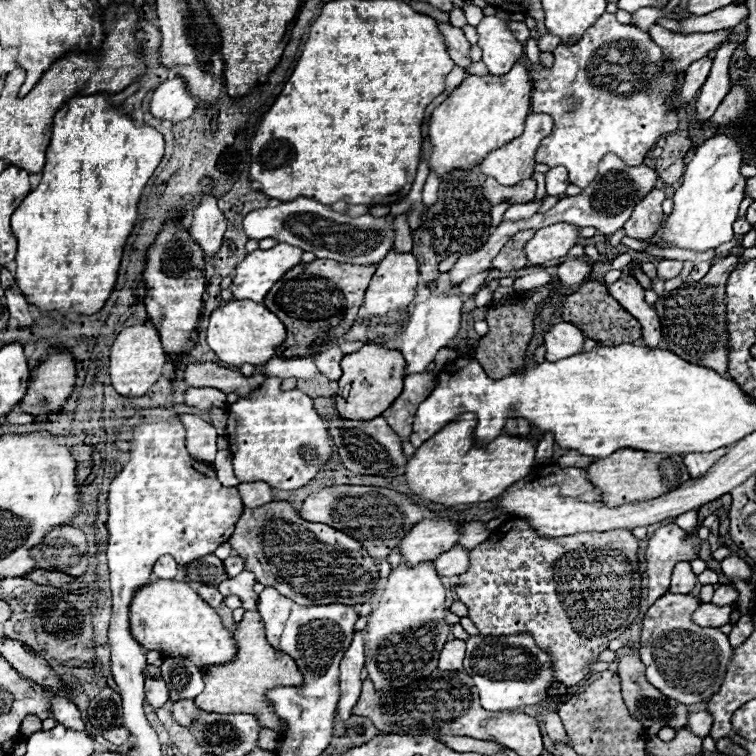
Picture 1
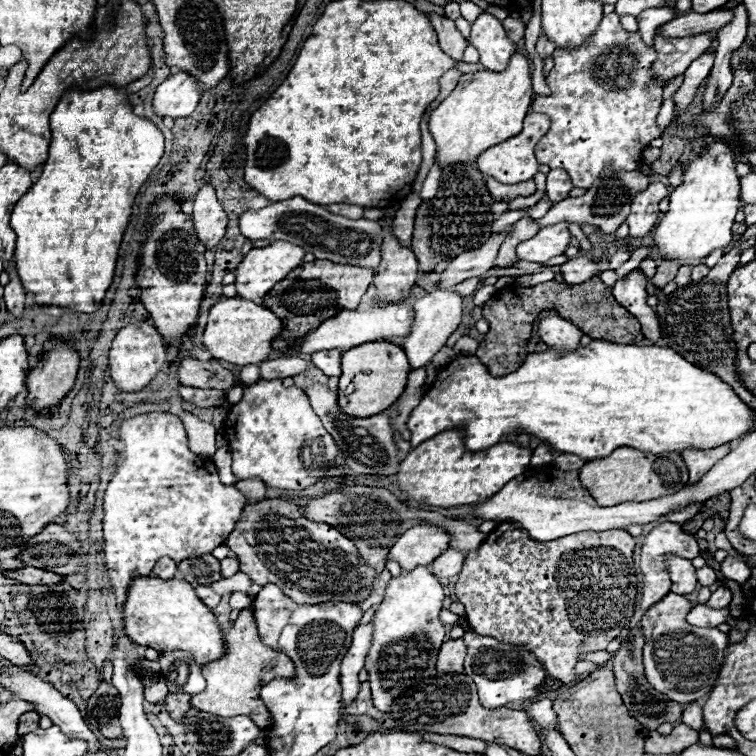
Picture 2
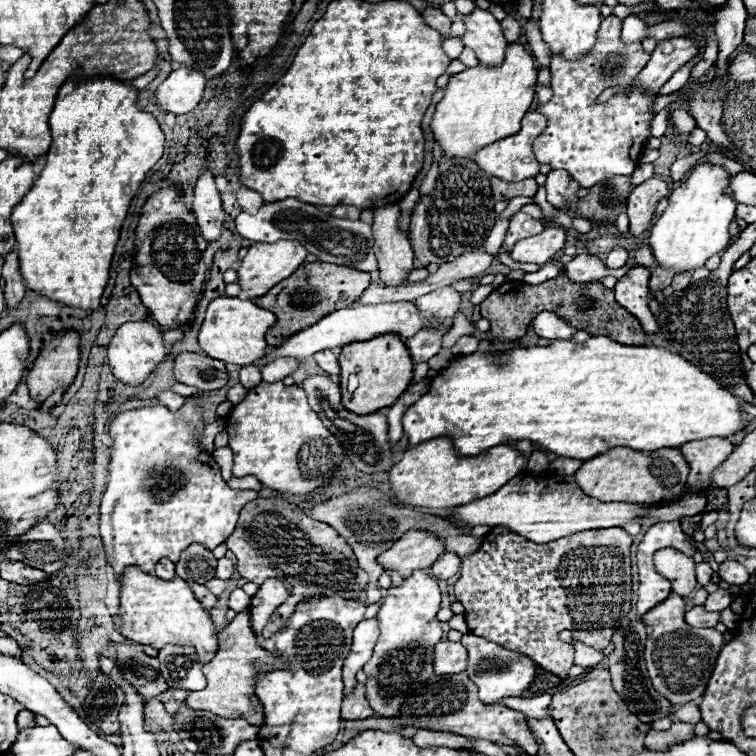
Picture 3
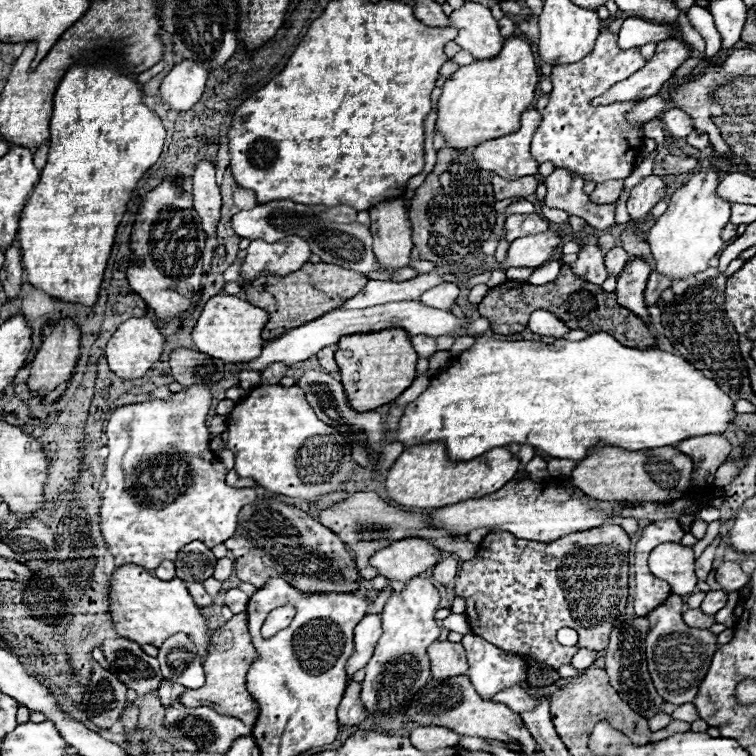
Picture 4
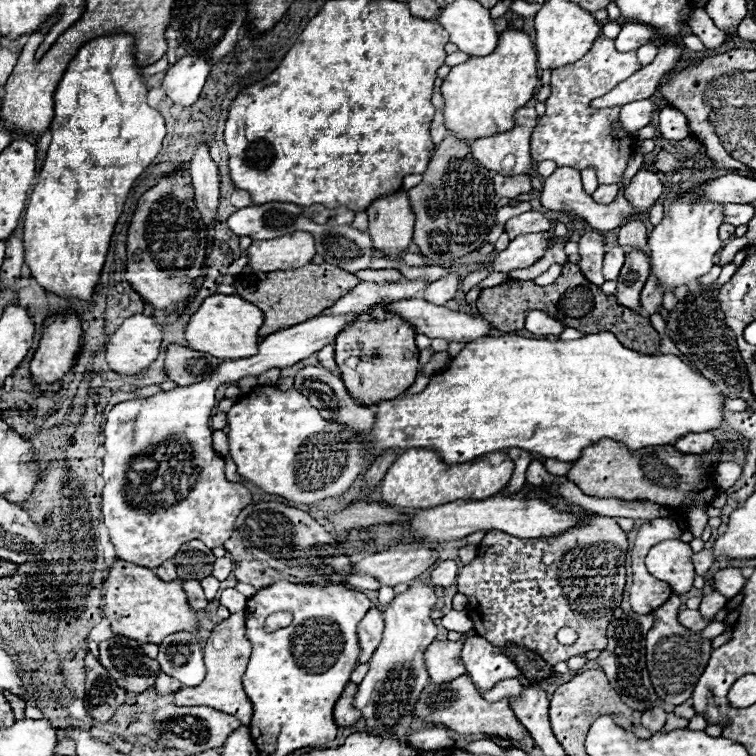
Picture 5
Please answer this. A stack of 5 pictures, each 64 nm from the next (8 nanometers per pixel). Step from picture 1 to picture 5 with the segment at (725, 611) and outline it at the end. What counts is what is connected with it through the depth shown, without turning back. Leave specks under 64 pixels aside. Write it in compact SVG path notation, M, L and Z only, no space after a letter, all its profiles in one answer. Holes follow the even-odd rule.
M680 610L678 620L680 620L682 626L686 626L690 630L696 630L696 632L702 632L710 624L710 620L704 620L698 610Z

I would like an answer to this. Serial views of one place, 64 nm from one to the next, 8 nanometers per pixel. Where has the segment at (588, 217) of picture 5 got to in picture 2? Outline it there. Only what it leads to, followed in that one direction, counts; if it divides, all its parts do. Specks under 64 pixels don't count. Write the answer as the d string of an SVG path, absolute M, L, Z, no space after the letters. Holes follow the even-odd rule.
M550 170L546 180L546 196L552 202L560 202L568 198L568 192L572 190L572 182L568 182L568 174L564 170Z

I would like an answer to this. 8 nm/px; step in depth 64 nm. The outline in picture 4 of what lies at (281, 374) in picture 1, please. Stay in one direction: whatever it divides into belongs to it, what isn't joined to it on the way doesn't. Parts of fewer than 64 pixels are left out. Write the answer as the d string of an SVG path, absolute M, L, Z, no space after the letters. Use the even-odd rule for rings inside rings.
M274 362L272 366L268 366L268 368L262 372L262 384L278 384L278 382L284 378L284 374L286 374L288 368L290 368L288 364Z

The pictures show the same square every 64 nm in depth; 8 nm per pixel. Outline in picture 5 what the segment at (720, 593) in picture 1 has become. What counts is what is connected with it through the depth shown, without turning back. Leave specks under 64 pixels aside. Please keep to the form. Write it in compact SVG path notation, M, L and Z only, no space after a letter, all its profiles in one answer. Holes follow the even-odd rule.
M710 592L710 594L706 594L706 596L702 596L702 604L700 604L700 614L704 614L704 618L708 618L708 620L712 620L724 606L726 606L726 598L722 596L722 594L718 594L718 592Z

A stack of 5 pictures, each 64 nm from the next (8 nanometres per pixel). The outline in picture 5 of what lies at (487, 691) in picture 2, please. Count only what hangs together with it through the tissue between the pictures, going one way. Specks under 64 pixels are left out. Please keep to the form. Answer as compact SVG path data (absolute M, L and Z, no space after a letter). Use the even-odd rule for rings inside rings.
M468 636L464 640L462 660L466 664L468 676L474 680L474 686L480 692L490 690L500 680L522 676L514 660L510 660L500 648L478 636Z

